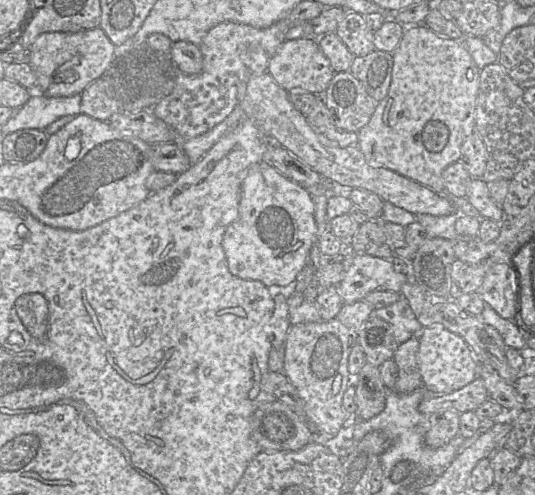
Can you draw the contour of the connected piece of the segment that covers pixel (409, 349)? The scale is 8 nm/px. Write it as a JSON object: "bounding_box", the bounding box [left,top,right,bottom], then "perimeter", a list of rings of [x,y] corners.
{"bounding_box":[393,336,423,394],"perimeter":[[[413,336],[399,344],[393,356],[398,367],[398,377],[393,390],[399,394],[410,393],[423,386],[417,364],[418,348],[419,337]]]}

